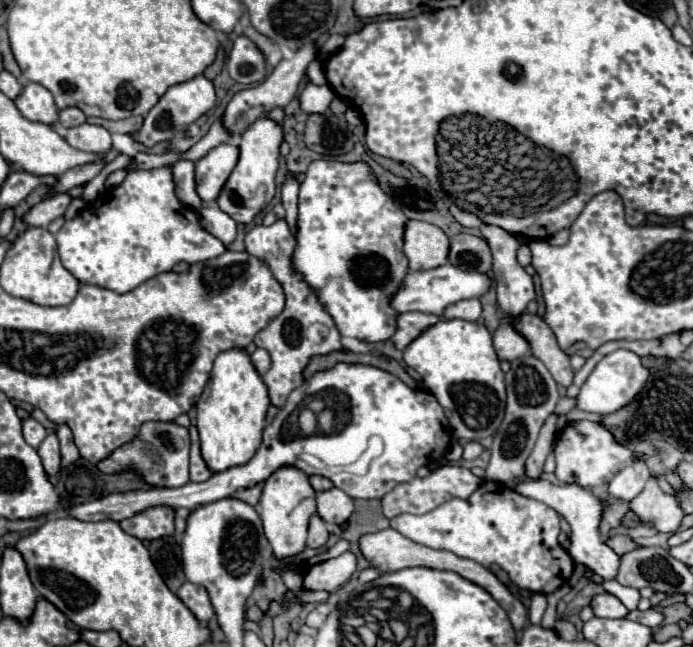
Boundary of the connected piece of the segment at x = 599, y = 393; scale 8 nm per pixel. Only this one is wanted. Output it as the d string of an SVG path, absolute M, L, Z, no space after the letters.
M618 349L610 355L606 355L590 373L590 377L586 379L586 383L582 385L578 399L576 399L576 407L588 413L598 413L598 415L608 415L614 413L616 409L622 409L624 405L628 405L628 401L632 401L636 397L636 393L640 393L640 389L644 387L644 383L648 381L648 369L640 363L640 357L628 349Z

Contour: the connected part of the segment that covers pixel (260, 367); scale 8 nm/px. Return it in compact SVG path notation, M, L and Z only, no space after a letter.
M256 349L256 351L250 355L250 359L252 359L252 365L256 367L256 371L258 371L260 375L264 375L264 373L268 371L268 365L270 365L268 351L264 351L264 349Z

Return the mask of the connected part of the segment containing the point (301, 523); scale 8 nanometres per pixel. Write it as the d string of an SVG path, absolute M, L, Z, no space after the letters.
M284 467L278 469L262 489L262 497L258 503L258 513L262 517L264 525L264 535L272 545L274 557L278 561L284 561L288 557L298 555L306 547L306 533L308 533L308 523L310 517L316 513L316 493L308 485L308 475L300 473L300 469Z

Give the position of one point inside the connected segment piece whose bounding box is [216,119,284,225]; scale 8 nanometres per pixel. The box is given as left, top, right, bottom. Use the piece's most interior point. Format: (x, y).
(250, 188)

